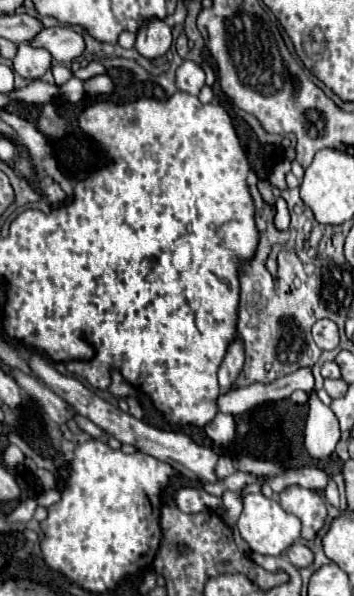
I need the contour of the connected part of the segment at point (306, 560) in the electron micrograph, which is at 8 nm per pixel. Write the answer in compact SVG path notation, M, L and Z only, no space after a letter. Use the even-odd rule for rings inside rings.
M293 544L289 550L287 550L287 558L297 566L297 568L307 568L313 564L313 552L303 546L303 544Z

